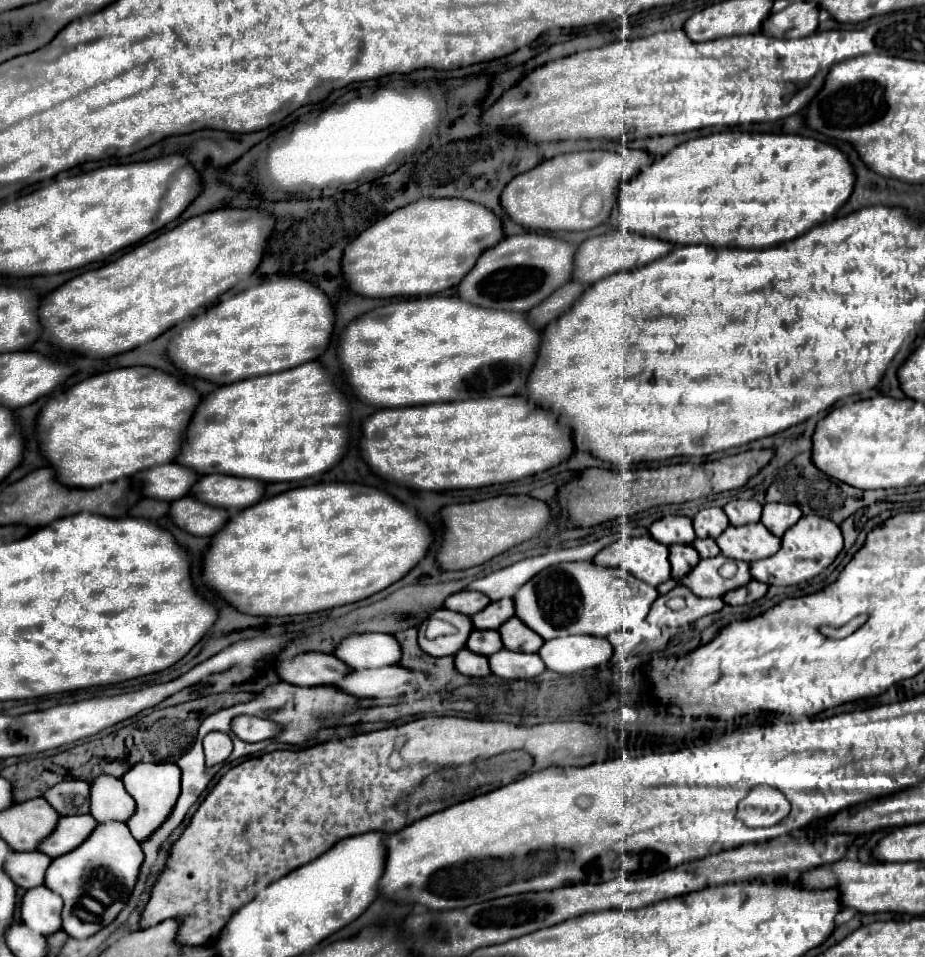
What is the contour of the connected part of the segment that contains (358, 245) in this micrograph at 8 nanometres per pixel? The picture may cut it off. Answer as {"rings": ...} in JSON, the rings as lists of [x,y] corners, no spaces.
{"rings":[[[421,199],[373,223],[355,237],[341,257],[349,289],[371,299],[423,297],[455,287],[481,253],[503,237],[501,221],[483,205],[465,199]]]}

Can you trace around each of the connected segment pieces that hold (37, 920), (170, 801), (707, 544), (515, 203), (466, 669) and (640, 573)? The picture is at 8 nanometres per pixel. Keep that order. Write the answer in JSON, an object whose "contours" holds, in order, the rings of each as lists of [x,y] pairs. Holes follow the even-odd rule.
{"contours":[[[[47,887],[27,889],[21,899],[21,919],[35,933],[51,935],[61,929],[63,901]]],[[[141,763],[133,765],[133,769],[129,769],[129,773],[125,773],[121,779],[125,783],[125,789],[137,803],[133,817],[129,817],[127,821],[127,827],[137,841],[143,841],[169,817],[181,791],[181,771],[175,763]]],[[[695,539],[693,541],[693,547],[697,549],[699,557],[701,559],[707,559],[707,557],[717,557],[721,551],[717,547],[717,543],[713,539]]],[[[581,151],[557,155],[543,161],[535,169],[511,179],[501,193],[501,207],[511,221],[527,229],[541,231],[585,231],[601,225],[613,213],[617,189],[625,179],[635,177],[641,167],[651,163],[651,157],[643,151]],[[599,193],[603,197],[603,211],[597,217],[583,217],[581,203],[587,195]]],[[[461,649],[455,655],[455,667],[459,673],[469,675],[469,677],[485,677],[491,673],[489,669],[489,661],[469,649]]],[[[629,537],[619,539],[595,555],[595,563],[603,567],[623,567],[631,571],[637,579],[657,587],[671,579],[669,549],[653,537]]]]}

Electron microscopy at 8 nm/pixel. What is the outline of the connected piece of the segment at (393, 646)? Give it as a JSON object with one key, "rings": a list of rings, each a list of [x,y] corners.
{"rings":[[[359,633],[347,635],[333,651],[341,657],[349,669],[375,669],[395,665],[401,659],[401,647],[397,639],[387,633]]]}

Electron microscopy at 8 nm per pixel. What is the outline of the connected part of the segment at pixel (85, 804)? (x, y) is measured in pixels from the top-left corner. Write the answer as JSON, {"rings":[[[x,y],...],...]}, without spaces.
{"rings":[[[61,781],[43,795],[59,815],[89,813],[89,783]]]}

